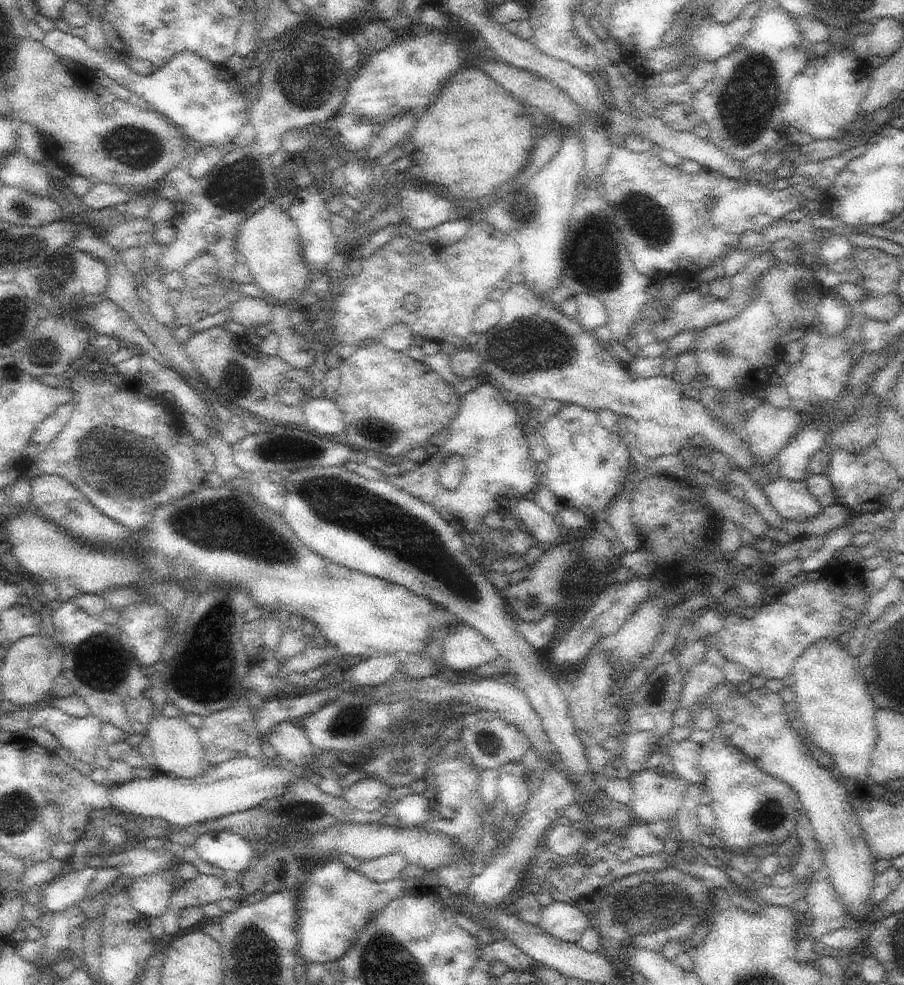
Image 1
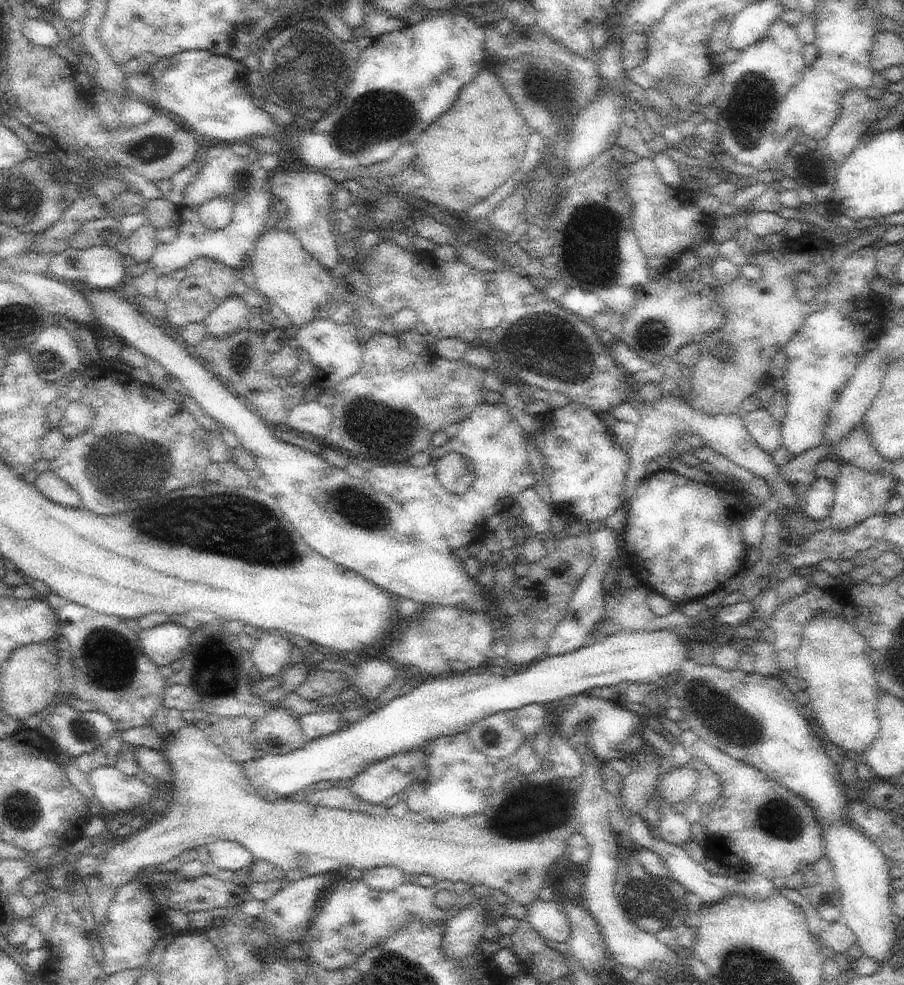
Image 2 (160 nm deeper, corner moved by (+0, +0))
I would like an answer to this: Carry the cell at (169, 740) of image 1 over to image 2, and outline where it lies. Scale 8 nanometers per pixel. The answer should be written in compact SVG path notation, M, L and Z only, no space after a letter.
M196 725L169 733L164 754L172 767L177 792L175 801L162 818L147 824L121 844L113 844L101 858L95 873L84 880L86 900L93 912L96 926L88 933L94 958L103 961L103 948L99 941L99 930L103 925L108 907L118 889L135 878L136 874L155 864L178 858L187 850L207 846L216 841L236 841L245 846L256 860L273 862L279 866L288 882L324 873L340 873L351 868L362 872L382 865L399 868L404 874L432 874L436 880L453 883L468 883L479 889L496 888L504 892L509 900L528 906L538 898L540 890L548 885L547 878L556 863L571 856L571 836L581 832L581 824L575 811L577 789L570 780L559 777L552 769L538 768L530 776L516 776L506 782L500 790L490 793L484 812L461 817L446 815L445 819L434 820L427 812L408 811L403 817L392 814L372 816L346 809L313 805L308 801L293 801L290 797L266 798L258 792L246 776L243 763L224 754Z

